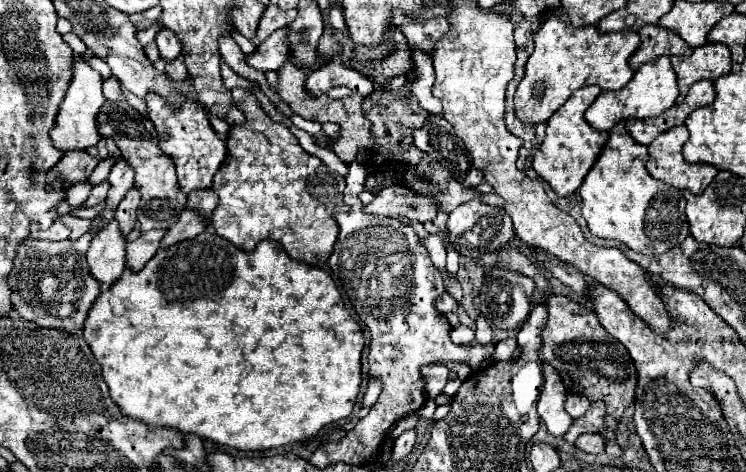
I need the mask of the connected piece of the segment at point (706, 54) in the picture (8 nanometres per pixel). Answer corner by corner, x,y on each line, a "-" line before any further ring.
704,44
694,48
692,56
672,56
672,68
678,76
680,96
684,100
688,88
698,80
716,80
730,72
730,52
724,44

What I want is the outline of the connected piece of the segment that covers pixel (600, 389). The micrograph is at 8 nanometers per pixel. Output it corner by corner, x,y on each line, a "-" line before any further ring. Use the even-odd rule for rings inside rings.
548,296
548,320
542,330
540,360
552,364
570,394
586,396
588,400
602,400
608,414
612,408
626,408
634,402
636,368
626,348
614,340
598,322
596,314
588,308
580,308
566,296

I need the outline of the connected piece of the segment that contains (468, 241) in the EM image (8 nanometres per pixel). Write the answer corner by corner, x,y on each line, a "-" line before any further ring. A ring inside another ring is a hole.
470,200
458,206
454,212
450,212
444,230
454,250
466,258
480,258
486,252
496,252
498,248
504,248
514,238
514,226
510,216
500,208
480,204
480,200

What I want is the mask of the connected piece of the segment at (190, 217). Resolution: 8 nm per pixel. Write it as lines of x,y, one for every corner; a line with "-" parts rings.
184,210
180,214
178,222
166,230
164,240
160,242
160,248
168,248
168,246
182,242
182,240
192,240
194,236
198,236
204,230
206,230
206,222
198,216
198,212
196,210

